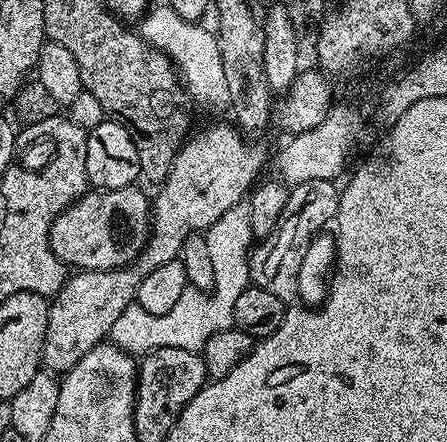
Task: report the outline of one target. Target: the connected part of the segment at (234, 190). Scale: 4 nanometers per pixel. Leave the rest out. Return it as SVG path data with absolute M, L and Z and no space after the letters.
M216 125L197 133L179 149L169 176L161 182L158 198L153 198L150 240L137 261L124 269L75 272L50 301L48 331L42 348L42 365L49 372L64 375L92 347L103 344L112 334L112 323L120 319L120 311L135 300L142 280L156 267L175 260L191 233L210 229L221 217L237 210L234 208L242 200L243 204L255 188L258 172L266 161L266 153L260 146L245 141L230 125Z

